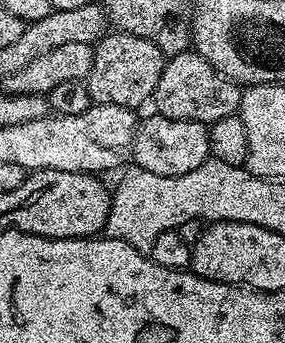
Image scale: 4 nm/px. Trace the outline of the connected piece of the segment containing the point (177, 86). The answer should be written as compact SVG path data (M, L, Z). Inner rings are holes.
M188 50L164 63L161 78L157 78L153 108L167 119L192 120L209 126L221 118L236 115L242 97L240 85L227 80L196 51Z

